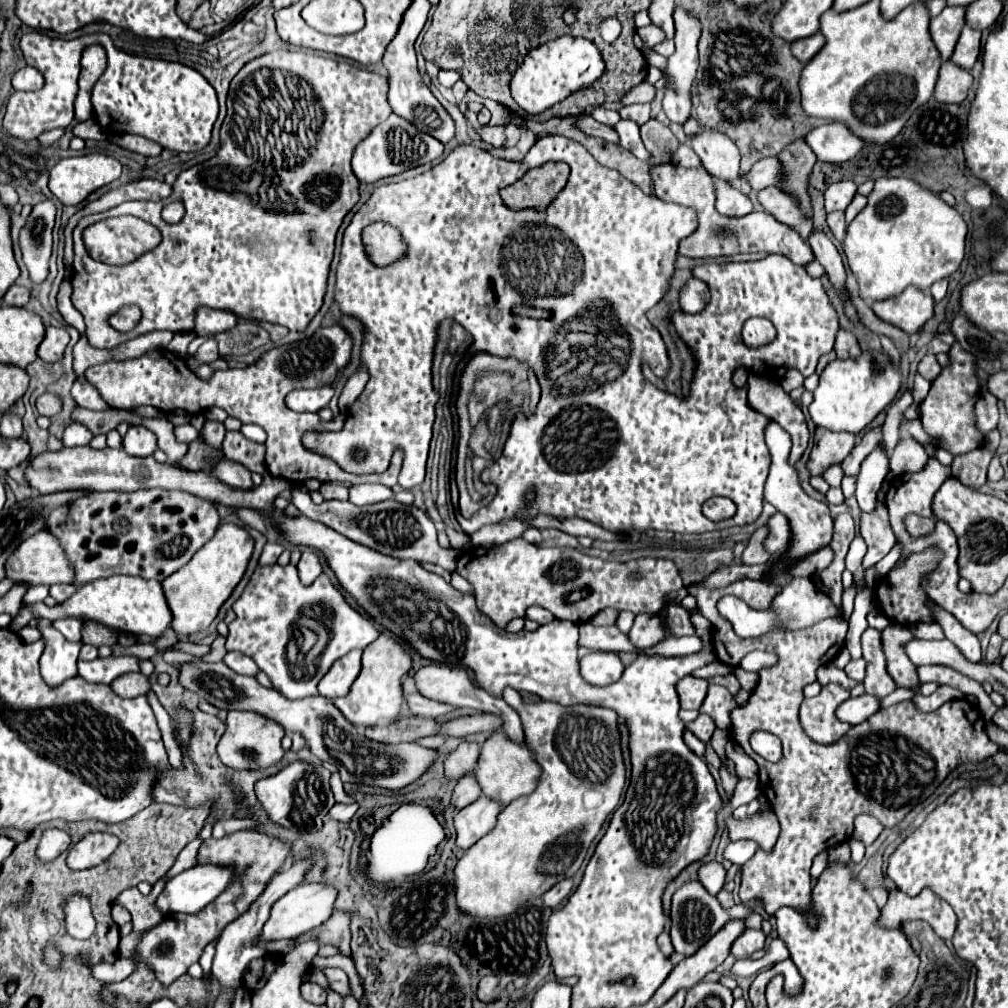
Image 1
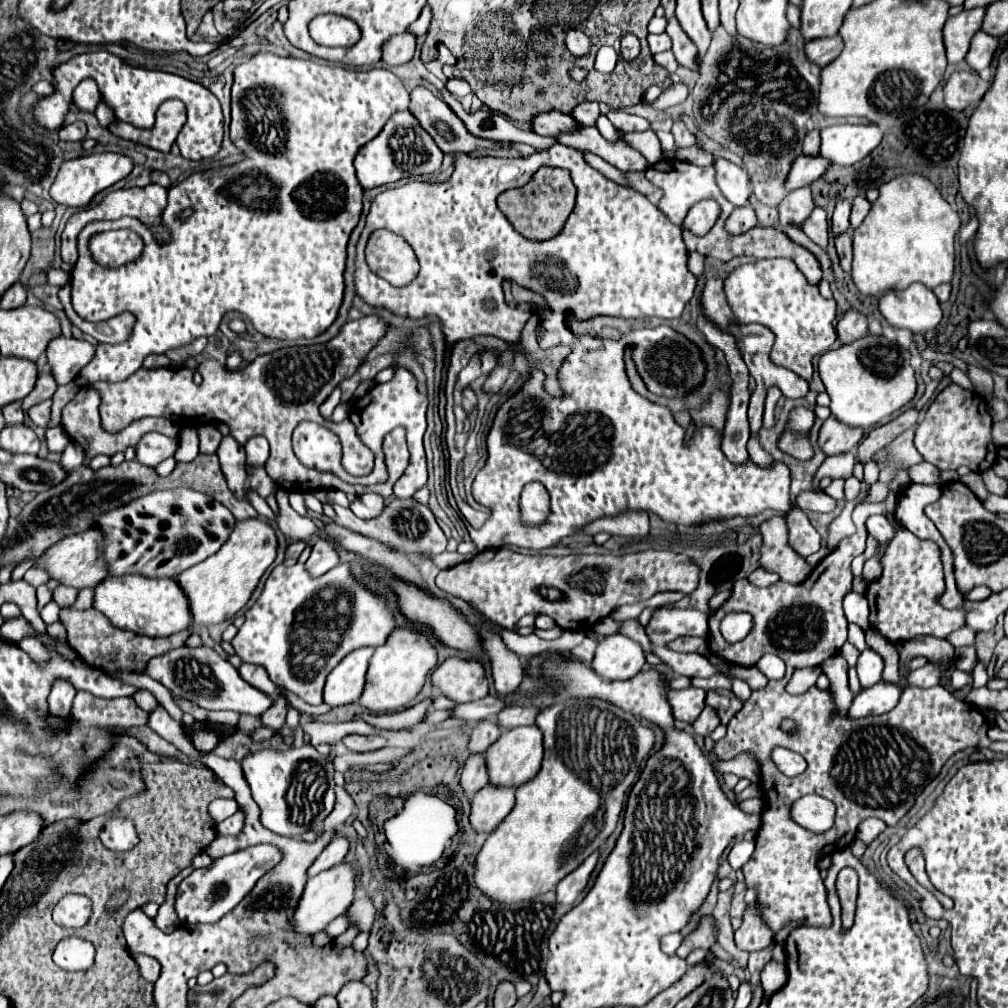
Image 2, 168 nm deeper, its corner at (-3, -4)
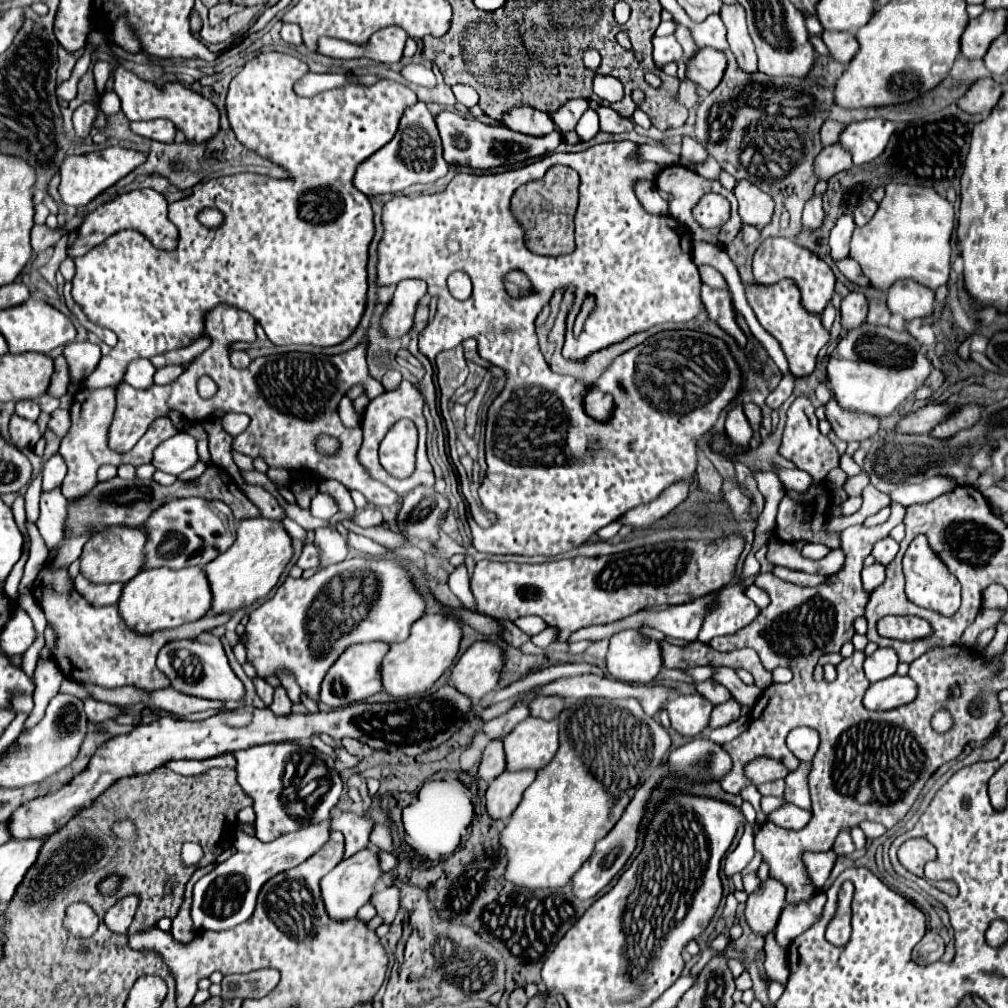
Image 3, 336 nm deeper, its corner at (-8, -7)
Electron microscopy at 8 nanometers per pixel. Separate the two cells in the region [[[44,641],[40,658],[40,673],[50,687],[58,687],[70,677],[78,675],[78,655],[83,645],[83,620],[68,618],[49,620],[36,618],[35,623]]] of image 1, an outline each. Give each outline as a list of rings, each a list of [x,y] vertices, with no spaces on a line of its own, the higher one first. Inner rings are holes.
[[[36,618],[35,623],[44,641],[40,658],[40,673],[50,687],[58,687],[70,677],[78,675],[78,655],[82,641],[69,642],[53,627],[52,620]]]
[[[68,618],[53,620],[53,627],[62,633],[63,637],[69,642],[82,641],[81,628],[83,628],[83,620]]]

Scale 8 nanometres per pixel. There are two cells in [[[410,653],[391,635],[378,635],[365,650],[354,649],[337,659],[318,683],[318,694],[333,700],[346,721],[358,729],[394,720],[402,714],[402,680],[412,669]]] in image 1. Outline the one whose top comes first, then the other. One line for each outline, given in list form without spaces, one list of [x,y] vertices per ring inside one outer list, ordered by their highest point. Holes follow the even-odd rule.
[[[378,635],[375,641],[362,650],[362,666],[358,678],[351,684],[347,695],[333,700],[346,721],[358,729],[374,727],[374,725],[394,720],[402,714],[404,691],[402,680],[412,669],[410,653],[391,635]]]
[[[354,649],[337,659],[318,683],[318,694],[335,700],[347,695],[358,678],[362,666],[362,650]]]

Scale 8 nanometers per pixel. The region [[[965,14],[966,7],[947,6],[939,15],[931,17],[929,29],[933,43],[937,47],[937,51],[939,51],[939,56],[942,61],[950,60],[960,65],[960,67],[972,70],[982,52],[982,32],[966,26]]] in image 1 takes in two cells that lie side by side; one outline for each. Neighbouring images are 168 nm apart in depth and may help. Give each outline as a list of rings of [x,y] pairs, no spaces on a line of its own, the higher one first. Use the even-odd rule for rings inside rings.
[[[947,6],[930,19],[930,35],[942,61],[950,60],[961,30],[966,26],[965,14],[966,7]]]
[[[963,26],[959,40],[957,40],[955,49],[951,54],[950,61],[960,65],[960,67],[972,70],[982,52],[981,33],[981,31],[975,30],[972,27]]]

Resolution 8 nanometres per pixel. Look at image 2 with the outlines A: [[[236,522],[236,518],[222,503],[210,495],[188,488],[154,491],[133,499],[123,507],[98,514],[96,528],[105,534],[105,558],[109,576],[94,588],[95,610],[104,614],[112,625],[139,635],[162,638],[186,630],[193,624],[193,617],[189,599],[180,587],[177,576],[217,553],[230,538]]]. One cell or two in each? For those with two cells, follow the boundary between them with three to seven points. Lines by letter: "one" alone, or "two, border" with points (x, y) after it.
A: two, border (109, 576), (138, 572), (150, 576), (163, 575), (176, 578)

